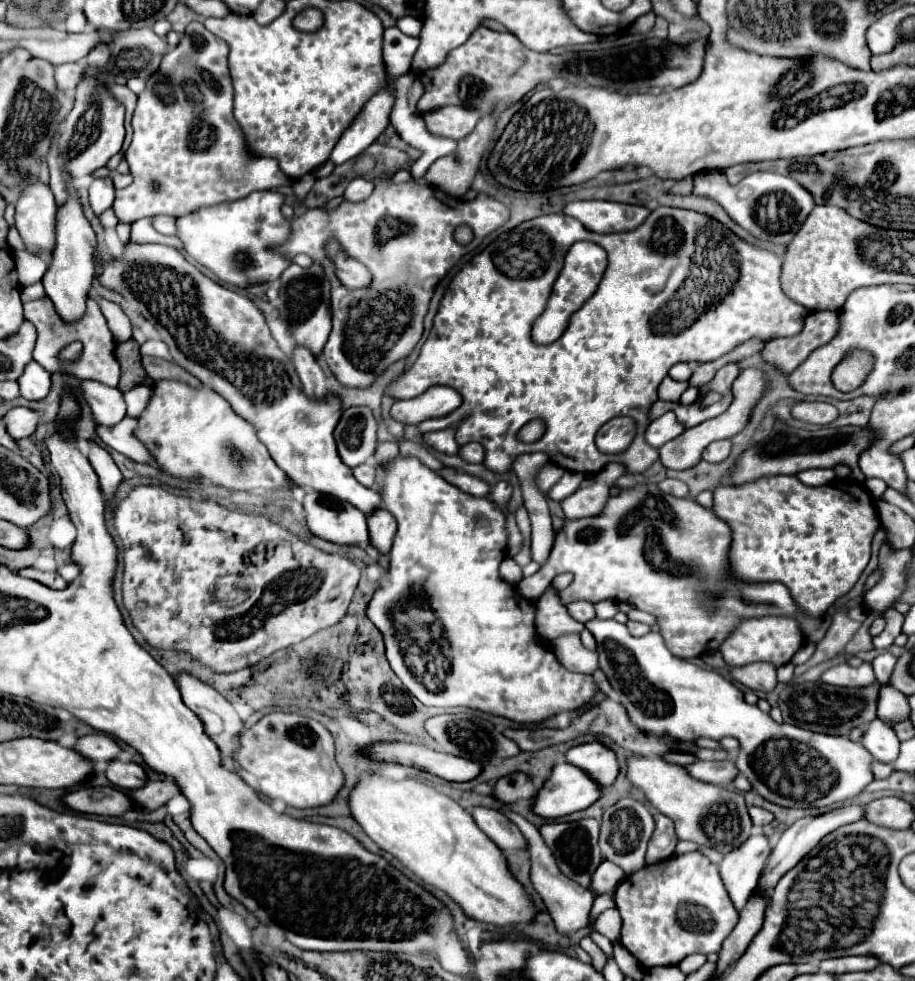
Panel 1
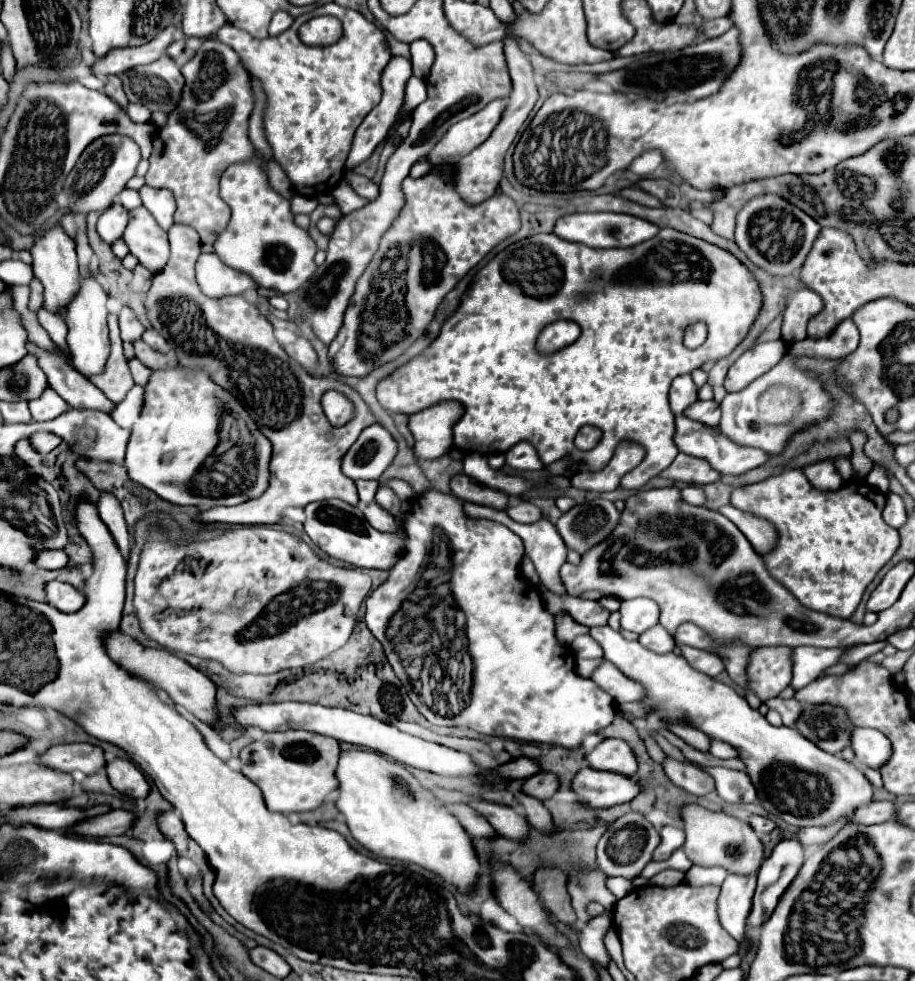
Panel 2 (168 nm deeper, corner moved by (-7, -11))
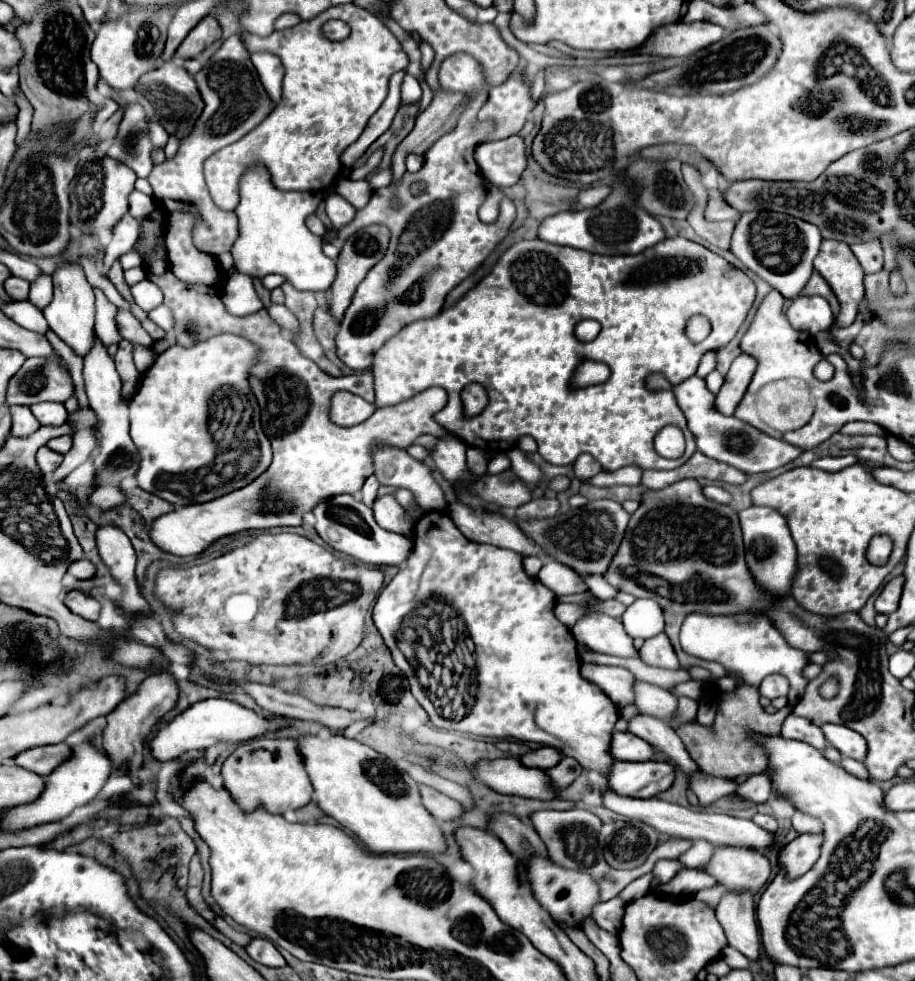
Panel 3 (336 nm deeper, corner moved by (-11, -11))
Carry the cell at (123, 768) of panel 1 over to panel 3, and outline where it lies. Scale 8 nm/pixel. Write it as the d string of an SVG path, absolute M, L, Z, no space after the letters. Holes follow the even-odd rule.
M159 671L155 675L149 675L133 695L129 695L115 711L107 715L107 727L103 729L103 751L113 759L115 765L127 761L131 771L129 777L131 781L141 781L137 771L143 763L143 747L145 739L149 737L153 725L157 725L177 703L179 699L179 685L173 673L169 671Z

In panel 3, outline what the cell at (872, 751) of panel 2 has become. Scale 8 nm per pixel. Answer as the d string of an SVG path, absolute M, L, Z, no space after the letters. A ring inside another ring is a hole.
M825 723L821 727L825 739L831 743L831 747L835 747L843 757L851 757L857 761L863 761L863 757L867 755L867 745L863 741L863 737L859 737L853 729L847 729L843 725L835 725L835 723Z

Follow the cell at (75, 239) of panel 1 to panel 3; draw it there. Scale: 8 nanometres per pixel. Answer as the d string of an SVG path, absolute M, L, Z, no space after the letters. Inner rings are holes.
M99 339L95 341L95 353L91 353L91 357L85 357L83 377L85 377L89 405L99 419L99 423L97 423L99 455L93 461L97 483L95 483L93 493L89 495L89 503L101 511L109 511L113 507L123 505L123 501L127 499L123 489L121 489L121 483L127 477L135 477L135 473L139 469L139 453L137 453L137 447L133 445L133 441L127 433L127 429L129 429L129 403L121 395L121 377L115 369L113 359L107 355L107 347L103 347L103 343Z

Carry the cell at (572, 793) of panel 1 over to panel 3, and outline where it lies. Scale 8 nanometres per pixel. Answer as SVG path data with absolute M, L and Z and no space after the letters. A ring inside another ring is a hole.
M615 761L609 787L627 797L655 797L673 785L675 767L669 761Z

